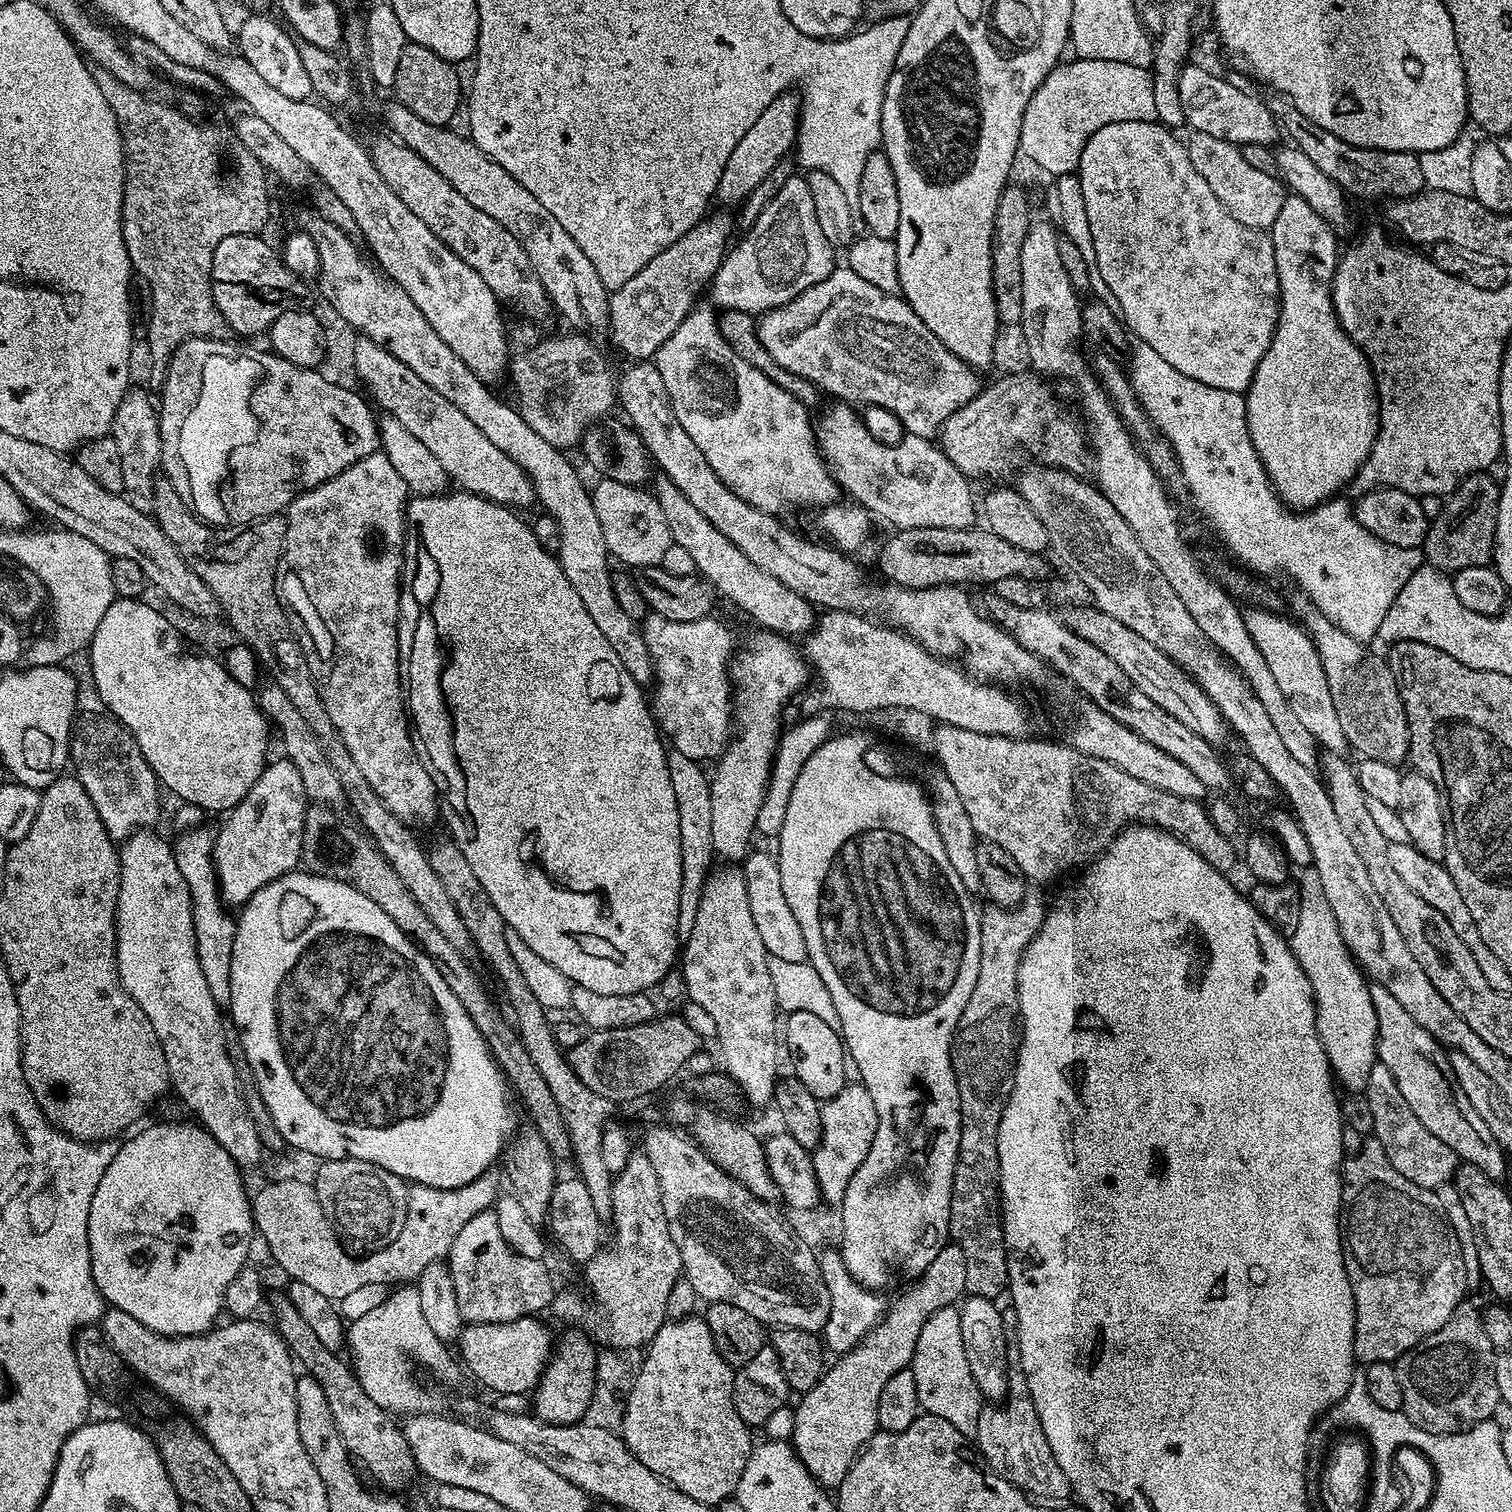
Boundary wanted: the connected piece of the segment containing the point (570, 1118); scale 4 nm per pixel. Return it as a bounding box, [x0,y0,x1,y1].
[426,838,613,1224]

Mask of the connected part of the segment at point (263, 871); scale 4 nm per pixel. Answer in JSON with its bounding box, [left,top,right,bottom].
[212,758,310,906]

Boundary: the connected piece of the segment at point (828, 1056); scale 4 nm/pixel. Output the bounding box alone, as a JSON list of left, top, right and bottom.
[782,1012,846,1102]

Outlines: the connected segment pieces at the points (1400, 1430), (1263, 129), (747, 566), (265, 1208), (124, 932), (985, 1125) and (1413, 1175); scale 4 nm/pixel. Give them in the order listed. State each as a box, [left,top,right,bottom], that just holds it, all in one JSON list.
[[1326,1370,1440,1488],[1178,62,1282,145],[654,474,818,638],[251,1169,500,1302],[114,830,262,1166],[948,890,1046,1298],[1362,1063,1458,1188]]

